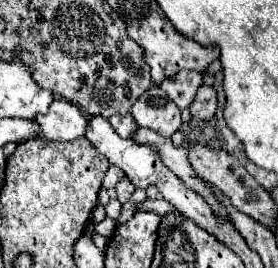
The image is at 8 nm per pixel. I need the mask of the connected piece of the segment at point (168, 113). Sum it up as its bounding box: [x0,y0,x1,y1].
[132,85,180,137]

